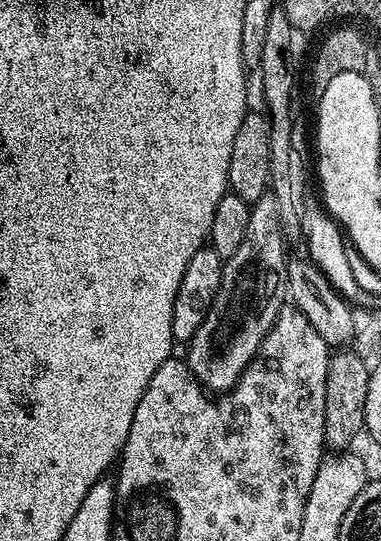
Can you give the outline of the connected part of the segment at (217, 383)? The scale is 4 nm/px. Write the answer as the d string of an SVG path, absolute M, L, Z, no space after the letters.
M266 192L251 203L247 233L230 258L224 259L219 292L207 312L207 320L199 324L199 332L187 344L189 371L209 392L232 390L248 368L261 341L273 326L277 313L287 298L287 253L280 222L279 200Z

